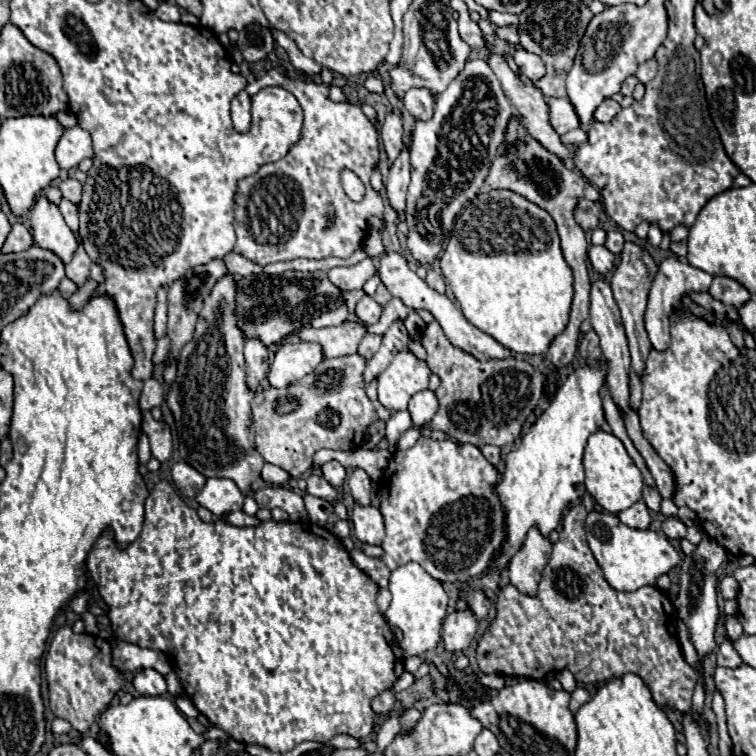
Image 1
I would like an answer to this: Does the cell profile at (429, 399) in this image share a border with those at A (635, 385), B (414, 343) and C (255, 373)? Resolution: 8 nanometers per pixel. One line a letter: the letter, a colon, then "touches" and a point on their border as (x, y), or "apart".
A: apart
B: apart
C: apart

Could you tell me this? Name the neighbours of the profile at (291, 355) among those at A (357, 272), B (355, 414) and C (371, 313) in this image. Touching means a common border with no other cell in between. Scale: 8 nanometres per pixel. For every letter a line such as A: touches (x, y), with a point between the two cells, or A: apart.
A: apart
B: touches (297, 380)
C: apart

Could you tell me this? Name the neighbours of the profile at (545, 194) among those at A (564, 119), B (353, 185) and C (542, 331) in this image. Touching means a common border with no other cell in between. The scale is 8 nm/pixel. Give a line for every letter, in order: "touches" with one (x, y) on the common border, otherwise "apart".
A: apart
B: apart
C: touches (560, 248)

